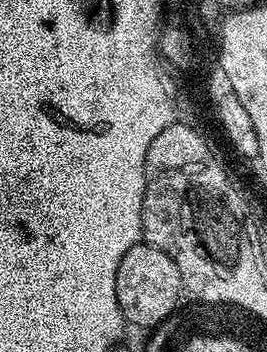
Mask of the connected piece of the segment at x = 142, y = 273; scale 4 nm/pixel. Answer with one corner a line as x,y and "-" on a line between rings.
138,242
123,254
119,270
115,274
115,294
121,312
130,325
153,330
165,319
178,311
177,303
183,297
179,266
163,250

